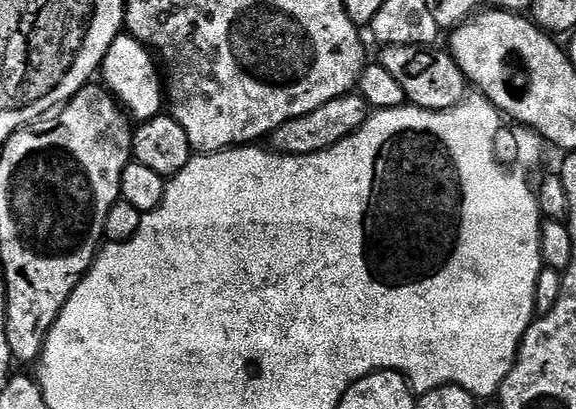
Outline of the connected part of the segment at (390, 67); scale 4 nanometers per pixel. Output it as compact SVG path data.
M382 46L379 64L399 80L406 99L420 110L450 110L466 101L467 79L448 49L432 46Z

